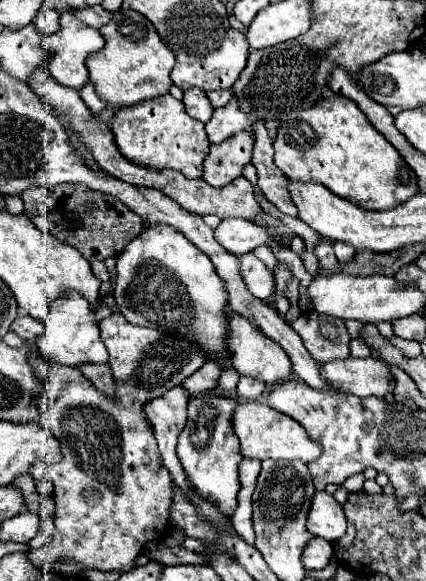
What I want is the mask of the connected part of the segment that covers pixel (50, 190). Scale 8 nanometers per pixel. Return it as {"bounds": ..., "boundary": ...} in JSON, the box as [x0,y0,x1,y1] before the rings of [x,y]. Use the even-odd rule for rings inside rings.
{"bounds":[21,184,143,262],"boundary":[[[85,184],[35,186],[21,194],[25,214],[41,232],[53,234],[57,240],[75,246],[89,262],[115,258],[143,230],[143,220],[137,218],[125,204],[109,194],[89,190]]]}

